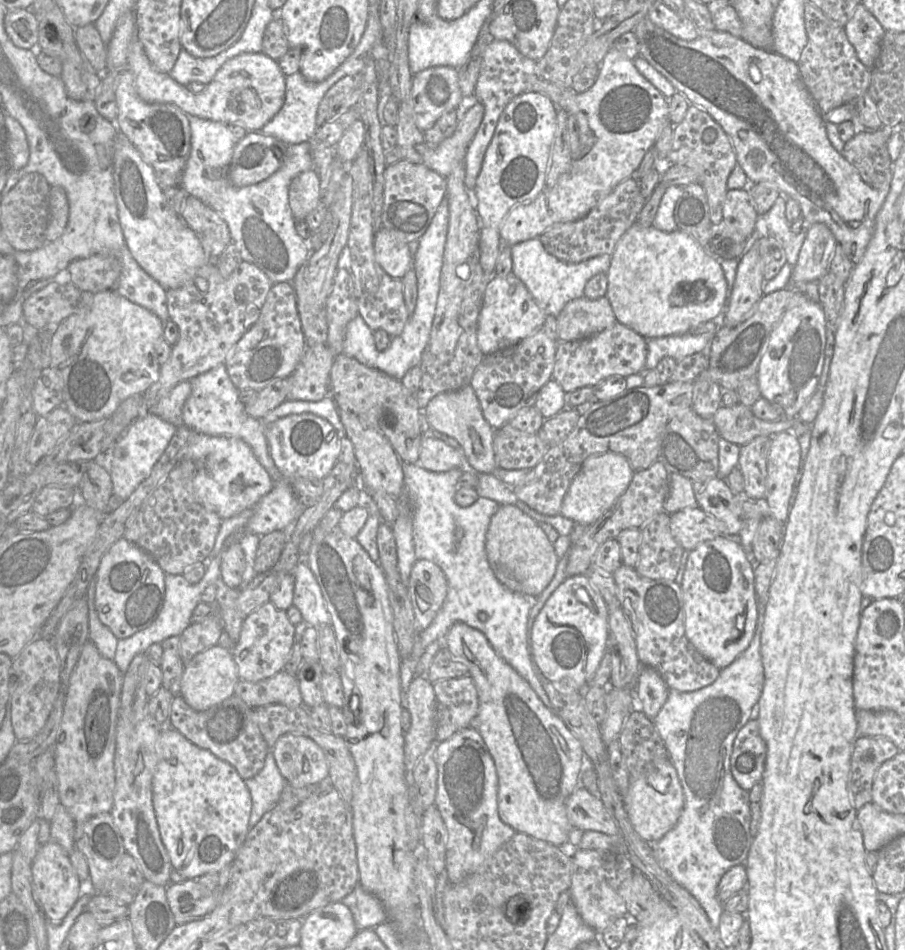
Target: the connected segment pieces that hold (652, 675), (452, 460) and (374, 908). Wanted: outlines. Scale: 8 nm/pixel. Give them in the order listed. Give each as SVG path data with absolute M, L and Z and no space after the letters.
M642 666L635 686L636 706L651 720L667 700L669 688L661 675L651 667Z
M422 437L419 452L419 460L418 462L412 464L420 465L426 470L433 472L446 472L453 468L467 469L468 467L462 448L460 450L453 448L449 446L447 443L445 443L443 440L434 437Z
M360 884L340 902L350 909L358 931L374 929L377 925L389 920L381 901L365 891Z

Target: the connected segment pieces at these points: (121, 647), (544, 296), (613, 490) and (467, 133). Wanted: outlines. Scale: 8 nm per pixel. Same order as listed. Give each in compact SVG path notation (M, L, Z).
M221 554L216 557L209 557L206 560L206 570L203 578L197 584L187 582L182 574L165 575L165 599L164 605L156 620L146 629L139 631L131 637L119 639L114 656L114 662L121 673L125 673L134 657L139 653L147 653L152 644L161 644L164 640L173 636L180 636L182 632L192 623L192 613L195 607L201 602L201 596L204 590L221 578Z
M538 237L511 246L511 258L512 273L523 282L545 314L554 317L569 301L584 296L587 281L596 274L606 274L611 264L611 255L608 254L579 263L562 262L545 250Z
M606 452L587 457L564 496L560 515L570 519L576 525L593 524L624 493L634 472L629 461L619 453Z
M476 99L468 101L454 133L436 147L421 143L416 150L423 164L439 175L447 178L452 170L464 162L470 142L475 136L484 115L484 106Z

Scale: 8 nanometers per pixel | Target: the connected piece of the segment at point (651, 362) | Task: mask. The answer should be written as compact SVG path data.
M685 333L646 339L645 370L655 369L659 361L664 357L673 358L678 362L686 356L699 352L709 351L710 354L710 345L714 337L714 333Z

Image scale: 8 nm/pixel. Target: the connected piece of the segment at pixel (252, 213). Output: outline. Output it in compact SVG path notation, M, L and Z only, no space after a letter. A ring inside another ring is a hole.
M189 116L191 150L180 187L215 210L227 223L232 244L239 250L243 261L261 269L273 284L292 282L297 271L305 264L312 251L319 250L332 227L330 212L311 239L301 238L295 228L289 204L289 189L294 178L314 168L309 141L288 145L282 166L267 179L253 185L238 187L227 177L227 171L238 140L229 126L220 122Z

